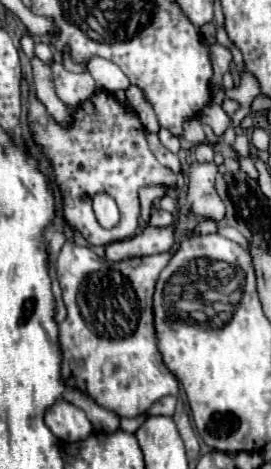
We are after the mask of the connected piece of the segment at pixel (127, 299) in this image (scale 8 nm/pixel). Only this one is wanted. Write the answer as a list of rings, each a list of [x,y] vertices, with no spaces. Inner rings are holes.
[[[67,240],[56,259],[56,274],[60,287],[62,287],[62,295],[64,295],[64,303],[68,309],[68,317],[64,323],[60,323],[60,349],[62,349],[62,377],[64,383],[68,387],[76,387],[78,391],[86,391],[92,399],[96,399],[96,403],[104,409],[114,411],[120,417],[138,417],[138,415],[146,415],[146,411],[154,405],[154,401],[166,397],[166,395],[180,395],[180,387],[176,377],[166,369],[166,365],[162,363],[162,357],[158,353],[158,341],[156,341],[156,331],[154,331],[154,315],[152,315],[152,295],[154,295],[154,285],[158,281],[160,271],[168,265],[170,261],[170,253],[158,253],[158,255],[150,255],[150,257],[136,257],[136,259],[128,259],[128,261],[120,261],[118,265],[114,265],[112,261],[97,261],[97,255],[89,246],[76,245],[72,240]]]

